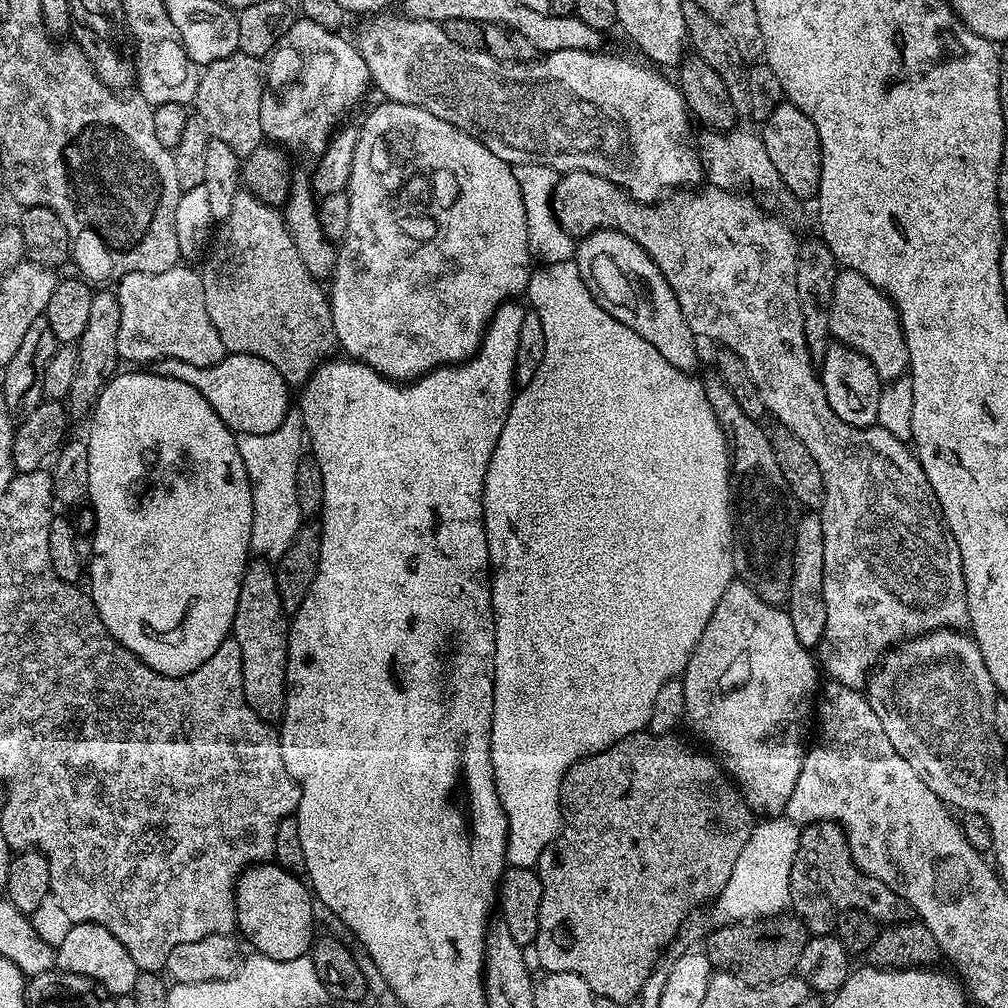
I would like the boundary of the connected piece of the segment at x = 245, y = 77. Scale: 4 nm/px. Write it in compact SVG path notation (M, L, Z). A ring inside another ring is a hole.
M242 51L235 52L230 58L222 58L218 62L207 65L200 73L198 90L194 101L195 115L200 119L209 137L218 142L226 142L230 150L240 157L254 154L260 144L265 143L266 137L262 130L262 98L266 87L266 68L257 57L247 56Z

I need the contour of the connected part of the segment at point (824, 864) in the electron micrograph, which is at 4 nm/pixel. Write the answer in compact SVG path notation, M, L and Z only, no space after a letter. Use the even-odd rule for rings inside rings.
M835 822L809 824L800 833L798 854L790 870L790 905L812 936L827 936L835 929L845 912L865 912L877 922L896 922L901 919L902 901L878 878L867 876L852 863L844 829Z

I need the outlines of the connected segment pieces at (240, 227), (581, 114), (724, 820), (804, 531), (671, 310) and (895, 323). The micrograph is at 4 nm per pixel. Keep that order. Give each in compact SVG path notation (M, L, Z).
M237 191L234 206L230 206L230 218L219 225L214 243L203 261L200 281L206 314L210 314L210 322L214 322L214 330L218 330L218 338L222 338L225 349L229 353L241 352L265 359L289 386L303 385L311 378L312 371L337 351L327 291L323 287L320 289L321 281L306 270L283 215L252 192Z
M384 14L376 20L358 39L358 47L362 58L368 67L368 75L374 88L381 92L385 101L393 100L406 106L418 106L422 110L430 110L434 118L442 118L442 122L450 122L450 126L458 126L466 134L470 134L476 140L481 140L498 158L502 158L508 164L519 166L525 163L526 158L531 158L537 164L544 164L548 168L554 168L560 174L565 172L589 172L598 174L610 182L619 184L625 189L629 196L641 202L652 202L659 194L660 188L683 189L685 186L696 186L702 180L702 161L699 151L688 141L688 120L690 113L688 103L684 100L684 95L680 93L679 87L667 80L663 71L657 70L651 63L643 59L632 56L615 56L612 52L605 50L558 50L541 55L535 60L527 62L509 62L507 60L495 60L486 50L466 50L458 46L458 42L450 42L446 38L443 27L435 24L432 20L413 20L403 18L399 20L396 16Z
M647 730L635 732L632 736L622 738L605 752L587 755L569 768L564 776L564 785L560 788L560 835L556 837L552 847L544 851L538 865L542 882L542 906L538 910L538 934L534 945L537 962L541 964L544 972L578 974L578 978L582 978L586 986L590 986L593 997L610 998L610 1002L618 1006L628 1005L638 994L638 990L642 990L652 971L661 963L672 941L680 935L684 921L695 913L692 911L699 904L704 904L707 900L708 903L715 901L717 896L724 893L724 887L730 882L730 874L734 874L734 862L738 862L738 854L742 854L742 846L746 846L746 838L750 838L754 827L752 807L740 795L740 789L723 767L711 755L708 757L695 752L678 737L676 734L655 736Z
M805 511L796 524L794 534L794 574L786 611L790 622L794 622L794 634L798 634L798 642L802 642L802 646L810 650L819 649L826 630L826 598L822 592L823 578L822 522L815 511Z
M598 228L575 245L574 262L582 274L582 282L586 282L590 294L606 314L646 338L646 342L675 368L687 373L693 371L698 337L690 330L686 318L682 318L682 306L678 306L674 290L670 290L645 248L615 228Z
M844 270L837 275L830 326L831 335L839 343L861 352L871 362L881 381L899 381L909 371L908 347L896 306L862 274Z

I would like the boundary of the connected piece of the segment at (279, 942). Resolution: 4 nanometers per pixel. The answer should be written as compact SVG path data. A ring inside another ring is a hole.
M274 862L254 864L245 868L236 881L234 895L239 935L244 935L259 955L275 960L293 960L309 955L314 943L312 923L316 920L312 913L314 896L309 885L297 873L282 870Z

